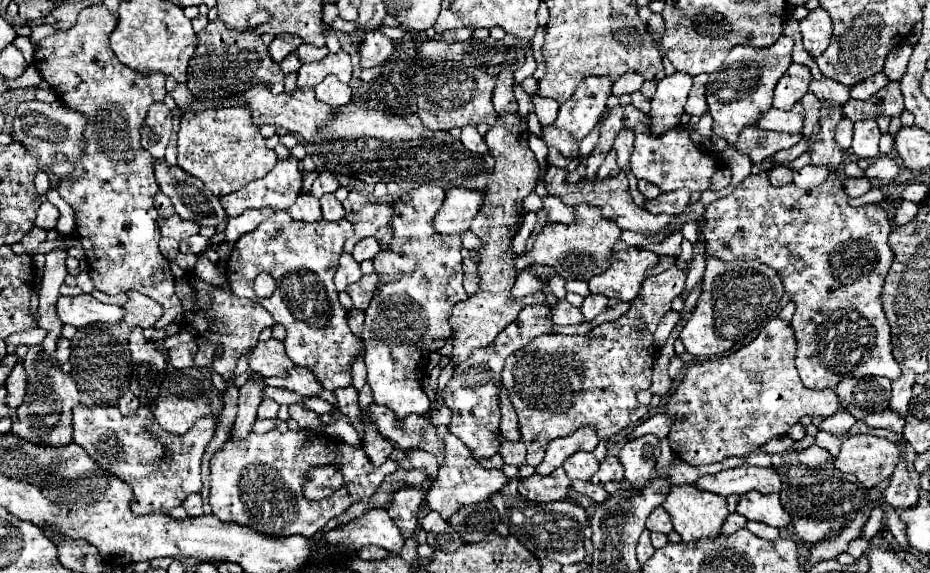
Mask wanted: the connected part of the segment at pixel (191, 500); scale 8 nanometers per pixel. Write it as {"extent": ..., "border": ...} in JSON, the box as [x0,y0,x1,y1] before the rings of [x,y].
{"extent":[182,493,202,517],"border":[[[192,493],[186,497],[186,501],[182,503],[182,507],[186,509],[186,513],[190,517],[200,517],[202,515],[202,497],[200,493]]]}

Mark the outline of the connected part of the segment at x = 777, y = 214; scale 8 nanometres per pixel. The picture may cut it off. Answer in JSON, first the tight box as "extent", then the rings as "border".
{"extent":[704,171,900,389],"border":[[[762,171],[740,181],[730,197],[712,201],[704,217],[710,257],[758,259],[784,279],[796,303],[792,329],[798,341],[796,369],[804,387],[834,389],[844,377],[900,377],[880,301],[882,283],[894,259],[888,247],[892,225],[882,205],[850,207],[838,173],[830,173],[818,187],[800,189],[794,183],[772,187]]]}

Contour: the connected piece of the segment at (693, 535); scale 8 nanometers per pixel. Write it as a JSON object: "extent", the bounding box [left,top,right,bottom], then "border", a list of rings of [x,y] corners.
{"extent":[662,483,728,541],"border":[[[690,483],[672,485],[666,501],[662,503],[662,507],[670,515],[674,531],[680,533],[682,541],[696,541],[696,539],[702,539],[702,537],[718,537],[720,529],[722,529],[722,523],[728,515],[726,497],[712,495],[708,491],[700,491],[696,485],[690,485]]]}

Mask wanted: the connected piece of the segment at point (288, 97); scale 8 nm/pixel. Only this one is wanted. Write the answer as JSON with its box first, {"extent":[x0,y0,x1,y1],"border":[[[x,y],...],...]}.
{"extent":[236,83,332,141],"border":[[[258,83],[258,85],[250,87],[248,91],[236,95],[236,97],[242,99],[244,105],[250,107],[250,111],[252,111],[252,121],[254,121],[256,127],[262,127],[262,125],[284,127],[284,129],[290,131],[290,133],[302,135],[306,141],[312,141],[312,135],[316,135],[318,125],[320,125],[320,123],[326,123],[326,121],[330,119],[330,115],[332,115],[332,107],[320,103],[320,101],[310,93],[310,89],[296,89],[296,91],[292,91],[292,93],[274,95],[266,85]]]}

